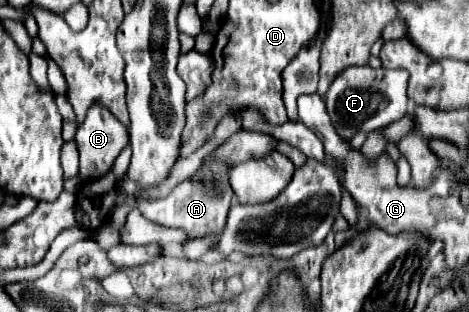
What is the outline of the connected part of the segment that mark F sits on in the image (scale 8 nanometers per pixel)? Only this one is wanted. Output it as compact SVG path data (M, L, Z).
M370 65L348 67L336 77L332 89L328 89L324 101L336 129L342 129L344 137L352 137L356 131L370 133L378 127L388 127L390 123L402 119L408 111L408 71L404 69L384 69L384 77L376 79L376 71Z

